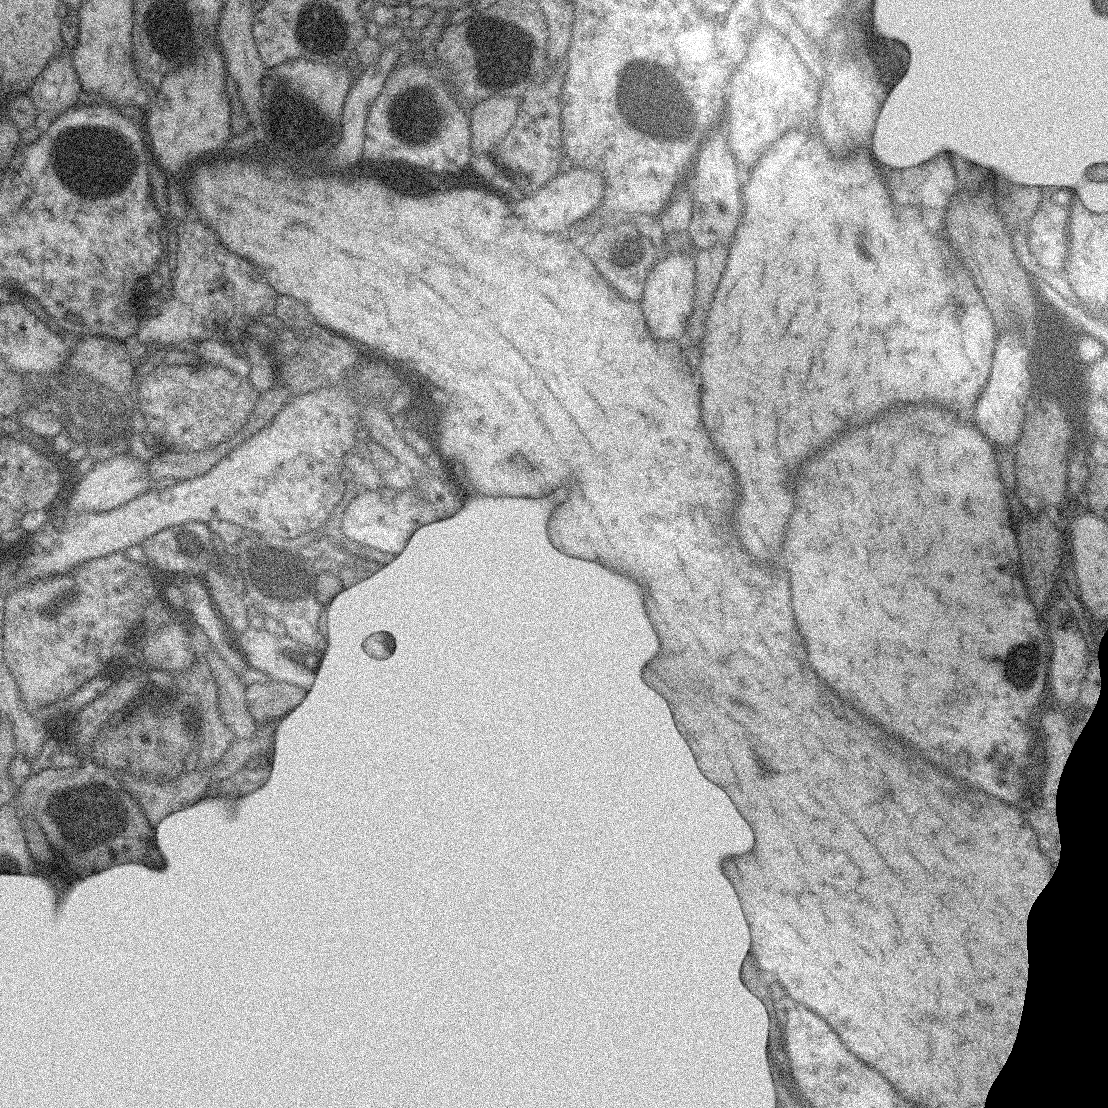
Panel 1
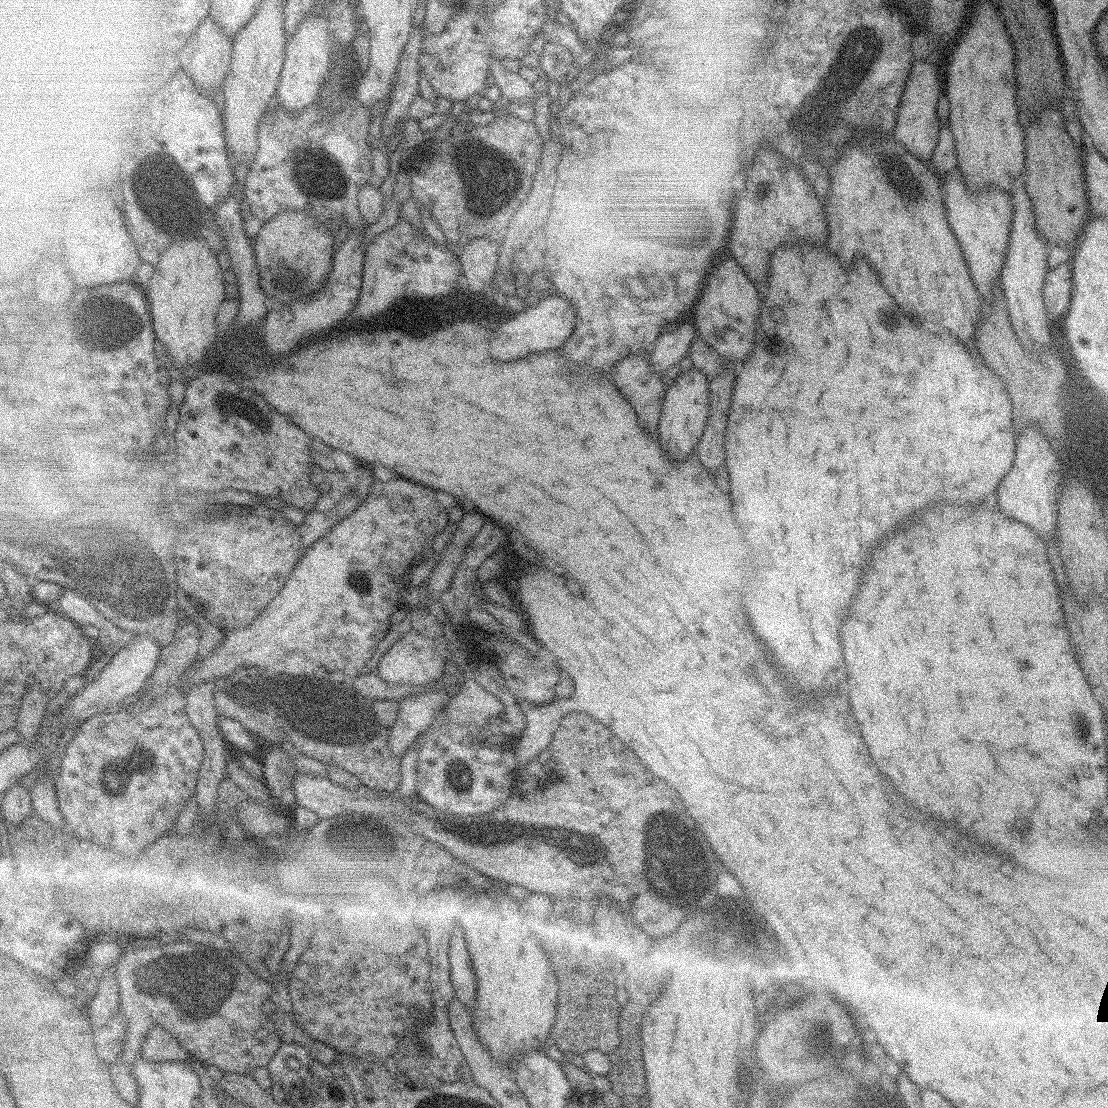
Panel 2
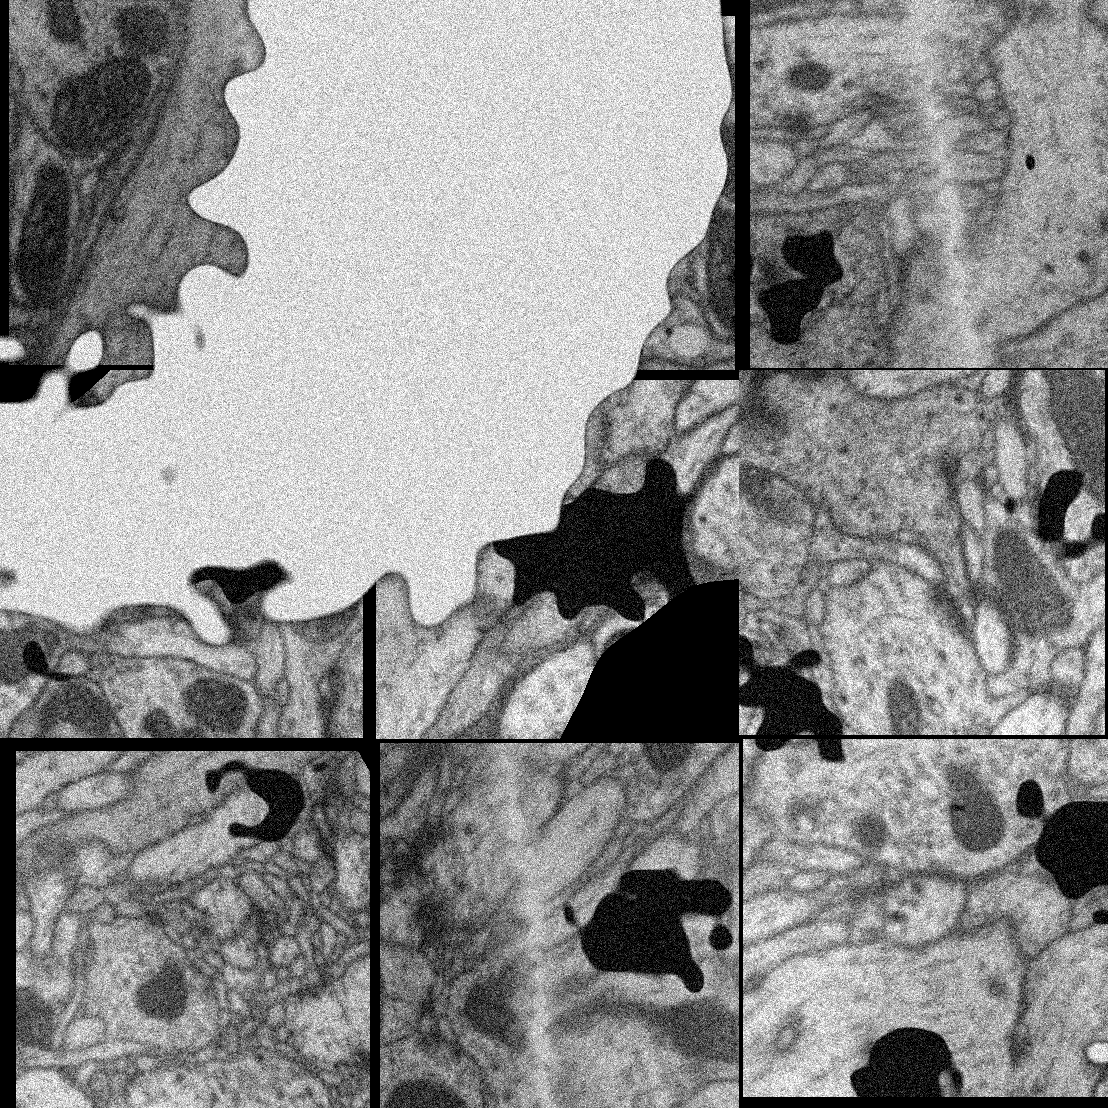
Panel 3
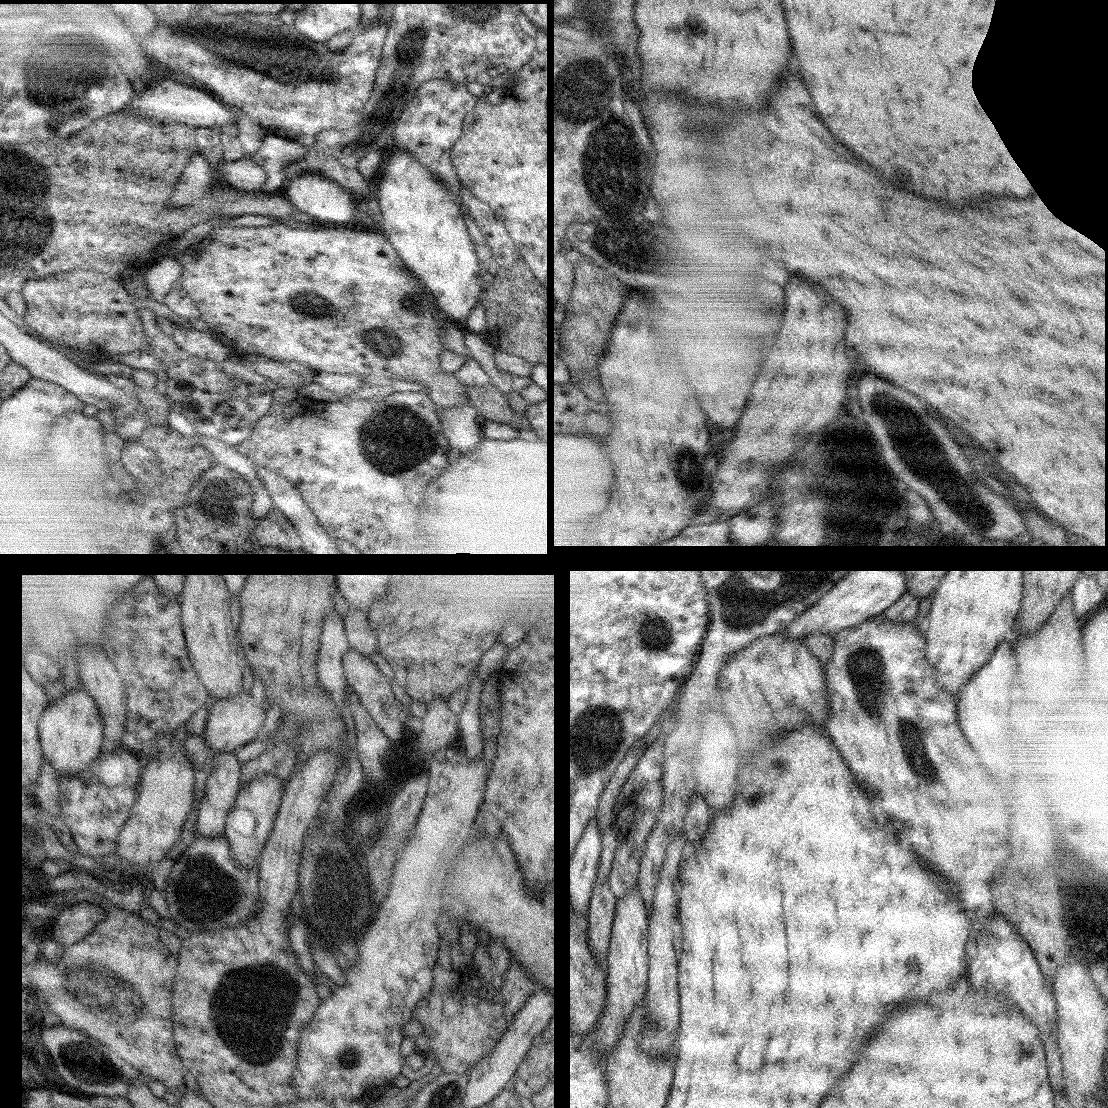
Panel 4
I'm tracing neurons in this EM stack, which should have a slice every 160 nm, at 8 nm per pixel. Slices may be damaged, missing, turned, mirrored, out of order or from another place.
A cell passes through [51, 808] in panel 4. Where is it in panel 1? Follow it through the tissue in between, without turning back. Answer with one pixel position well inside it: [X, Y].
[56, 92]

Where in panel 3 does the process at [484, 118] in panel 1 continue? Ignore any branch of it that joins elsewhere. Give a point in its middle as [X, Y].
[82, 1032]

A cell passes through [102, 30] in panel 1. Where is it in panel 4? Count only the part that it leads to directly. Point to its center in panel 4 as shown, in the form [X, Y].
[70, 739]

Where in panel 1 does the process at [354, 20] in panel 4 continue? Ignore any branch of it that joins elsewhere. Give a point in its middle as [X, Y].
[426, 517]

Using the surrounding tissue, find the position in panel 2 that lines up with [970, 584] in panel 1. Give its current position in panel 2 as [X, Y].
[1020, 643]

